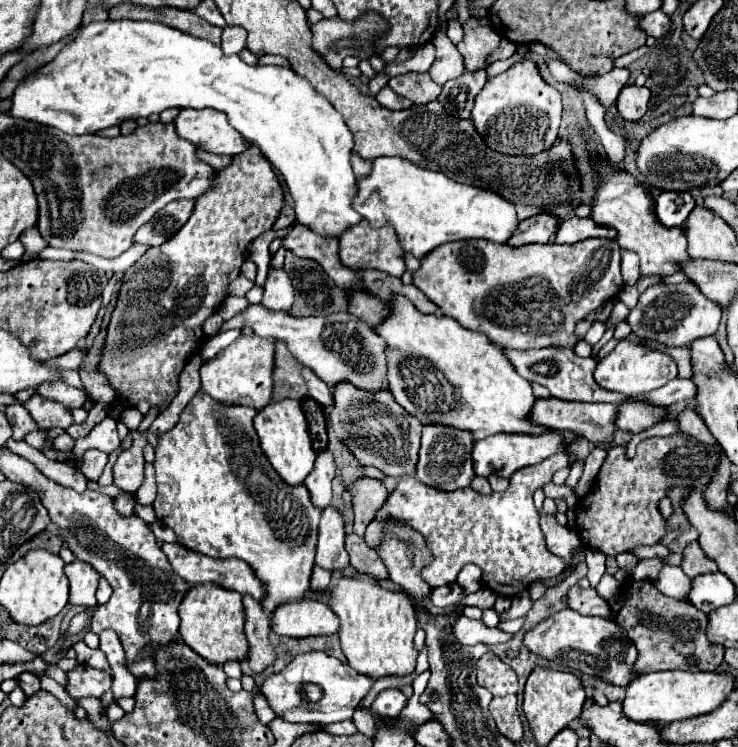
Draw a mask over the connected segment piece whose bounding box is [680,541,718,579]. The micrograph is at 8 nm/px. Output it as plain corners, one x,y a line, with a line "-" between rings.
692,541
692,543
686,545
686,549
684,549
684,561
682,561
680,567
690,579
694,579
694,577
698,577
702,573
714,573
718,569
716,563
710,561
702,553
698,541

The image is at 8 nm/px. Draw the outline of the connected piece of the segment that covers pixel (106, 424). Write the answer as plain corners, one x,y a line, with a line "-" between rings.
110,415
106,419
102,419
98,425
92,427
92,431
75,441
72,453
76,457
82,457
88,449
100,449
106,455
110,455
112,451
116,451
120,447
120,439
116,433
116,419
112,419

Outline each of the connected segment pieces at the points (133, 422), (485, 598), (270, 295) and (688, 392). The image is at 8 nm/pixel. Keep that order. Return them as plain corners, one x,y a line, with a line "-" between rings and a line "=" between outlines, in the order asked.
131,407
123,411
120,421
124,423
129,430
134,430
138,429
143,417
144,416
136,407
=
480,587
476,593
466,595
466,603
462,603
462,607
466,607
466,605
476,605
476,607
480,607
480,609
486,609
486,607
492,607
492,605
494,605
496,597
498,597
498,595
496,595
492,589
=
268,269
268,279
264,285
262,305
276,311
290,311
294,301
294,289
284,269
=
676,377
670,383
666,383
666,387
660,387
658,391
648,393
644,397
648,397
650,403
654,401
654,405
672,405
672,403
678,403
684,399
692,399
692,397
696,397
696,393
698,393
698,389
692,379

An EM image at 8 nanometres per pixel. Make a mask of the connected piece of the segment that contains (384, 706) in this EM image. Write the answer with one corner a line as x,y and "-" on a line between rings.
384,689
382,693
378,693
378,697
372,701
372,713
382,715
382,717
394,717
402,711
402,707
406,705
406,695
400,693
398,689

